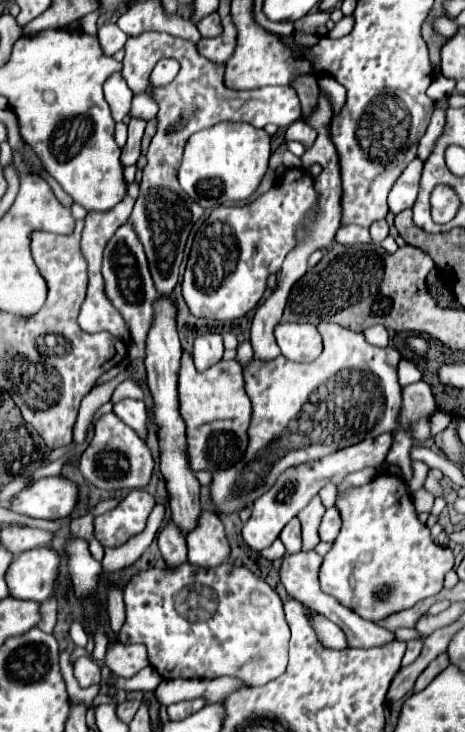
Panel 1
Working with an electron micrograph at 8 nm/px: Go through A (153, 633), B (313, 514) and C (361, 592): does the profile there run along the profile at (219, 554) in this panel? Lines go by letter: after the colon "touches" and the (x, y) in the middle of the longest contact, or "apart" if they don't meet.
A: touches (205, 568)
B: apart
C: apart

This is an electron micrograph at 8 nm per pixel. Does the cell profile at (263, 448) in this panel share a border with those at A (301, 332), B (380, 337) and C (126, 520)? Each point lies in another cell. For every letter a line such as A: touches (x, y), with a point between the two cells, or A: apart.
A: touches (315, 357)
B: touches (372, 344)
C: apart

